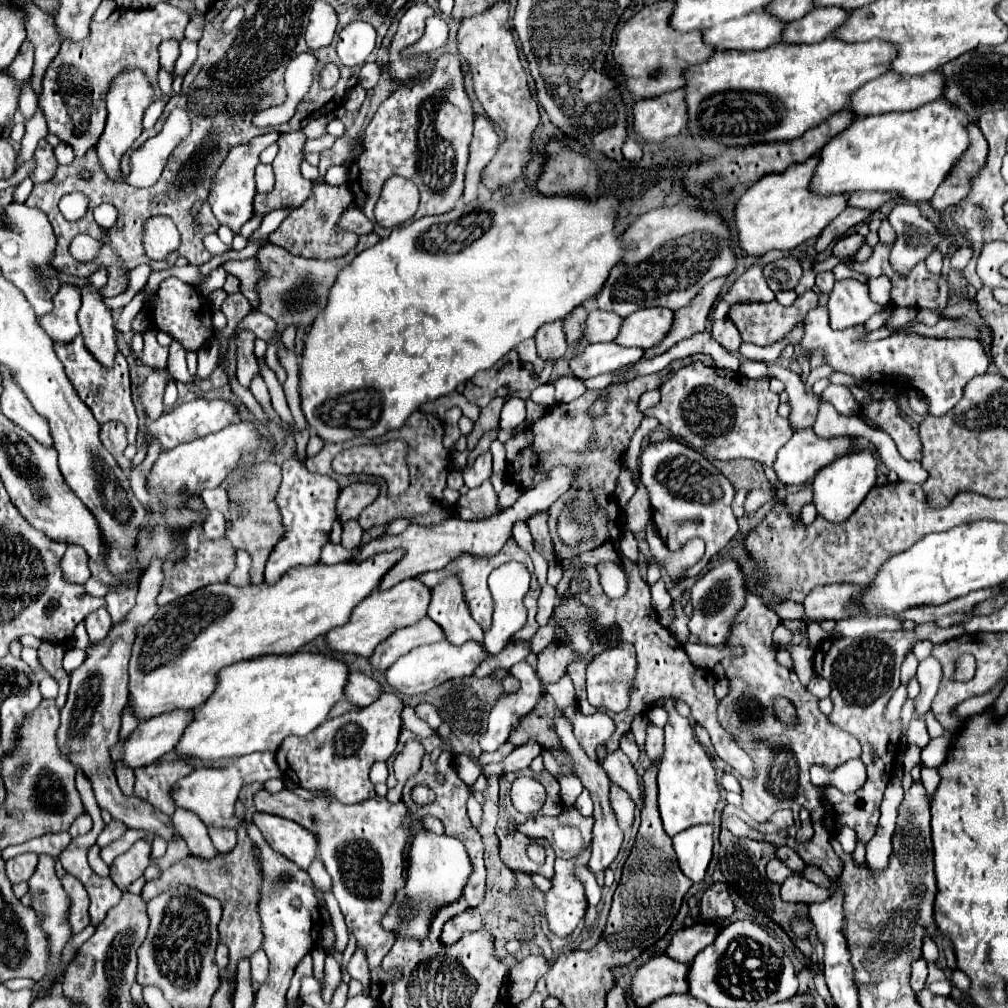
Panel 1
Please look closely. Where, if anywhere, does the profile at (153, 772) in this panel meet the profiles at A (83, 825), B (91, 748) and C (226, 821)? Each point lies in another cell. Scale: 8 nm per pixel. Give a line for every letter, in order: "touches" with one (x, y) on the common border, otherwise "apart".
A: apart
B: touches (152, 805)
C: touches (174, 786)

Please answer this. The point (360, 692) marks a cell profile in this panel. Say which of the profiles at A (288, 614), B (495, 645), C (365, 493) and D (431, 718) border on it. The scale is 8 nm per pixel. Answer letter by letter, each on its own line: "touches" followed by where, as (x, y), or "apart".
A: apart
B: apart
C: apart
D: apart

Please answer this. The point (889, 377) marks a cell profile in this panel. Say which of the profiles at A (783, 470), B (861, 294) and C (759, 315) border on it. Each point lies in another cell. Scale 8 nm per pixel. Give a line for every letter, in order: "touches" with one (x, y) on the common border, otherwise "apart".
A: apart
B: touches (838, 329)
C: touches (808, 312)

